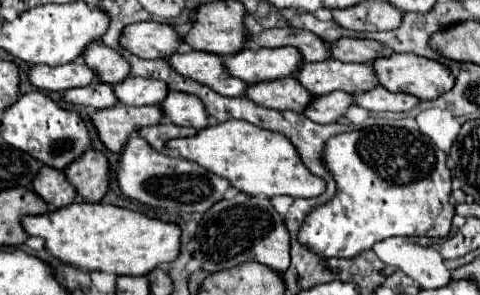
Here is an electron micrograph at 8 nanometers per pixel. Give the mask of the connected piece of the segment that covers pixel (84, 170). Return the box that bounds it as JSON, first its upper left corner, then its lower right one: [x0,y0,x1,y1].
[65,149,109,203]

